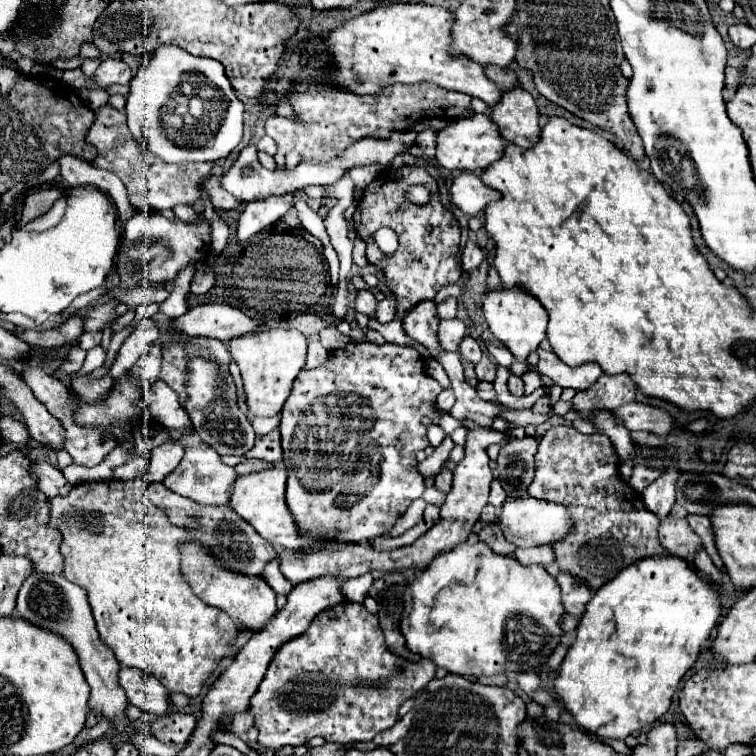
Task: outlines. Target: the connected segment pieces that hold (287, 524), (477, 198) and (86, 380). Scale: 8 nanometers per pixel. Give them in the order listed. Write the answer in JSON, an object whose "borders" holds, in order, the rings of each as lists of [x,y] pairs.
{"borders":[[[[274,466],[270,470],[238,476],[234,486],[232,486],[228,506],[240,518],[250,522],[254,526],[254,530],[268,542],[274,542],[274,544],[290,548],[290,550],[298,550],[298,548],[306,548],[306,546],[312,546],[312,548],[318,546],[314,542],[314,538],[310,538],[310,536],[300,538],[300,534],[294,526],[294,520],[288,512],[288,506],[284,502],[284,492],[286,492],[286,468],[284,466]]],[[[460,174],[454,178],[450,186],[452,202],[464,210],[466,214],[478,214],[490,204],[492,200],[500,198],[500,192],[486,186],[476,174]]],[[[90,374],[84,376],[72,376],[70,386],[86,400],[86,402],[96,402],[106,390],[112,388],[112,378],[106,379],[92,379]]]]}

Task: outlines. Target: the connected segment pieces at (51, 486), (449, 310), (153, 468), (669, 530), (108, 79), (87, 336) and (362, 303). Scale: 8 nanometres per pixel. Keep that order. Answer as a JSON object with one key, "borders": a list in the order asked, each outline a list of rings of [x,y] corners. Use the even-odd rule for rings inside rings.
{"borders":[[[[32,462],[30,464],[30,476],[34,476],[38,480],[38,488],[48,498],[64,496],[72,488],[72,484],[62,476],[62,472],[48,462]]],[[[446,298],[442,304],[438,304],[438,316],[440,320],[446,320],[446,318],[454,318],[456,316],[456,298]]],[[[168,442],[168,444],[154,448],[150,454],[150,460],[148,460],[148,464],[150,464],[148,480],[150,482],[162,480],[166,474],[170,474],[178,466],[182,456],[184,456],[184,450],[178,442]]],[[[664,518],[658,526],[658,540],[662,548],[668,550],[668,554],[688,558],[688,560],[694,560],[694,552],[702,544],[684,518],[682,520]]],[[[108,58],[104,60],[98,70],[96,70],[96,82],[100,86],[110,86],[110,84],[128,84],[132,80],[132,70],[126,62],[120,58]]],[[[100,330],[100,332],[84,332],[84,334],[80,336],[78,344],[80,344],[80,348],[90,350],[90,348],[98,346],[98,344],[100,344],[100,340],[102,340],[102,330]]],[[[360,290],[354,308],[356,308],[356,312],[362,312],[366,316],[374,316],[376,308],[378,308],[378,300],[370,290]]]]}

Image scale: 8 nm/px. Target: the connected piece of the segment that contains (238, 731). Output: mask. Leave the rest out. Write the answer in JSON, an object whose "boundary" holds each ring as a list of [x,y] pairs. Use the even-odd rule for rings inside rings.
{"boundary":[[[242,712],[242,714],[236,714],[236,716],[232,718],[232,724],[230,724],[230,732],[232,732],[232,734],[242,736],[242,734],[246,734],[250,728],[252,728],[252,716],[250,716],[250,712]]]}

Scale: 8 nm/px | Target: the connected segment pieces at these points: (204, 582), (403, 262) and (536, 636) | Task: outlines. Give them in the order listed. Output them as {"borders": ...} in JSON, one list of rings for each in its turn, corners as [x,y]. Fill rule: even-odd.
{"borders":[[[[186,530],[190,540],[182,542],[182,576],[192,586],[194,594],[200,596],[206,604],[222,608],[234,622],[242,622],[246,630],[262,630],[266,622],[276,612],[276,592],[264,578],[246,578],[246,574],[230,574],[230,570],[222,570],[214,558],[210,558],[210,550],[198,542],[198,530]]],[[[406,166],[400,170],[384,168],[378,174],[378,178],[364,190],[362,200],[358,202],[354,212],[354,226],[358,236],[368,244],[366,248],[368,262],[384,272],[388,288],[398,298],[396,306],[398,320],[404,316],[406,310],[410,310],[410,306],[418,304],[420,300],[432,300],[440,288],[456,284],[460,280],[460,268],[456,262],[456,252],[460,246],[460,224],[454,220],[456,216],[450,210],[446,210],[444,204],[440,202],[436,182],[422,168],[416,166]],[[416,184],[430,190],[428,204],[418,206],[406,200],[406,190]],[[382,226],[388,226],[398,234],[400,246],[390,256],[380,252],[378,244],[372,238],[372,234]]],[[[476,542],[476,544],[460,544],[450,552],[442,552],[438,558],[434,558],[434,562],[422,572],[422,576],[418,580],[414,580],[406,594],[404,594],[404,612],[402,612],[402,620],[400,620],[400,630],[406,638],[406,646],[412,652],[422,654],[424,658],[430,658],[436,666],[446,668],[448,672],[454,674],[464,674],[464,676],[496,676],[496,674],[506,674],[506,676],[514,676],[514,674],[522,674],[522,672],[530,672],[536,668],[542,668],[546,664],[546,660],[552,656],[554,648],[560,644],[562,638],[562,616],[564,616],[564,606],[560,602],[560,586],[558,582],[546,572],[544,566],[522,566],[514,556],[502,556],[502,554],[494,554],[486,544]]]]}

